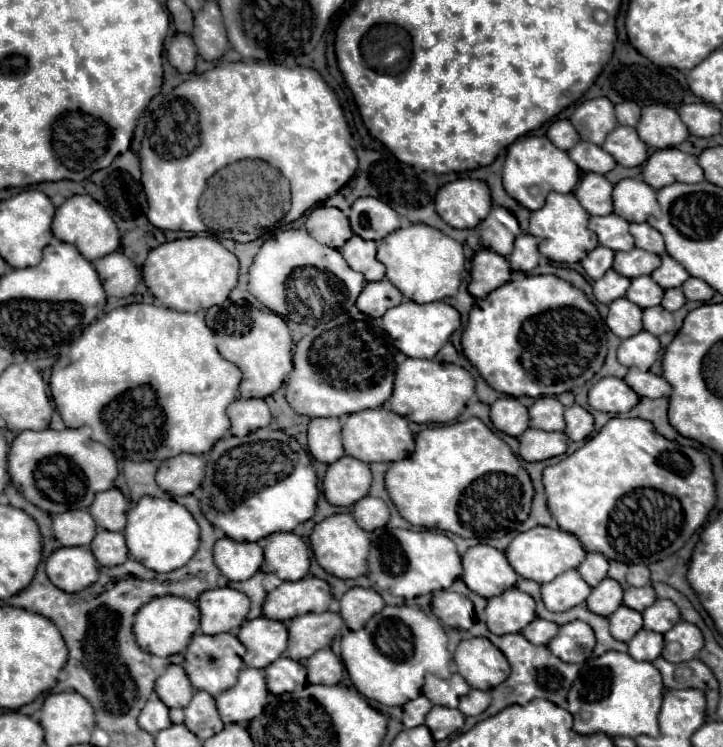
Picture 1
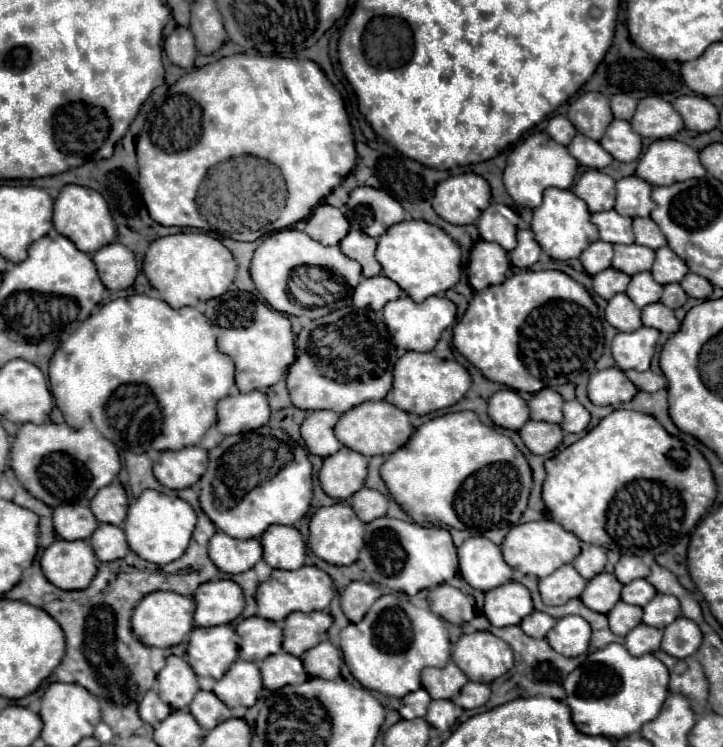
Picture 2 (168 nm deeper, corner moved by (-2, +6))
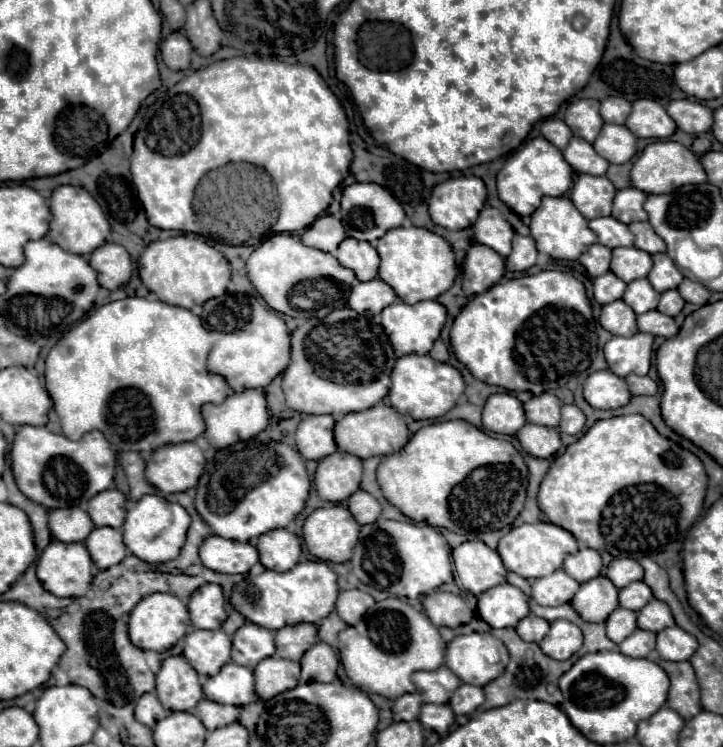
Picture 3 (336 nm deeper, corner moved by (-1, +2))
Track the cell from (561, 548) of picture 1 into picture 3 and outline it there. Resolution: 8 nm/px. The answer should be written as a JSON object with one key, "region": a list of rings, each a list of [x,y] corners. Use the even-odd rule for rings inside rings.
{"region":[[[537,521],[537,523],[519,525],[519,527],[511,529],[507,535],[503,535],[499,541],[497,553],[501,555],[501,559],[505,557],[505,567],[509,571],[513,571],[525,579],[539,579],[539,577],[547,577],[553,571],[561,569],[565,557],[577,553],[577,541],[573,539],[573,535],[569,535],[569,531],[565,531],[553,523]]]}

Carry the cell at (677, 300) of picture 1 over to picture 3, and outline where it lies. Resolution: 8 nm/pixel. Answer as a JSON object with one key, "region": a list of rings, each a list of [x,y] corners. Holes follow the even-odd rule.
{"region":[[[671,289],[671,291],[661,293],[661,301],[659,301],[659,307],[657,307],[657,309],[659,309],[661,313],[669,315],[669,317],[675,317],[675,315],[681,313],[683,305],[685,305],[685,299],[679,295],[677,289]]]}

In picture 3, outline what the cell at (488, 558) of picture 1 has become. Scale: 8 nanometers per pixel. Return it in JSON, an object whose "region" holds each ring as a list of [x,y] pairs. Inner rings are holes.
{"region":[[[465,541],[453,549],[453,563],[461,587],[479,595],[491,587],[505,583],[505,567],[497,551],[489,549],[483,541]]]}

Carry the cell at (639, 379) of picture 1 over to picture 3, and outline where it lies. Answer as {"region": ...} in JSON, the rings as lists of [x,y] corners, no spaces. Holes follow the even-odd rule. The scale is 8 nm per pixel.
{"region":[[[627,375],[625,381],[629,383],[629,391],[633,395],[655,395],[657,393],[657,383],[651,377],[641,377],[641,375]]]}

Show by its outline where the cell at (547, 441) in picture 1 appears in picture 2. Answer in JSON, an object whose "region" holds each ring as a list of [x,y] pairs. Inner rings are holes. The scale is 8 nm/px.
{"region":[[[528,421],[518,433],[520,433],[524,445],[534,455],[546,455],[546,453],[554,451],[562,443],[562,429],[560,429],[560,425],[552,425],[552,423]]]}

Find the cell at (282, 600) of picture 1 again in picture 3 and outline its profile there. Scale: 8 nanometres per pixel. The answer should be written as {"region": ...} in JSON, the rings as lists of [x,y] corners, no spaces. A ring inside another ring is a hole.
{"region":[[[305,561],[297,563],[291,571],[263,571],[257,577],[245,577],[241,583],[233,587],[231,605],[251,623],[257,623],[265,629],[281,629],[293,623],[319,623],[327,617],[339,595],[337,575],[323,561]]]}

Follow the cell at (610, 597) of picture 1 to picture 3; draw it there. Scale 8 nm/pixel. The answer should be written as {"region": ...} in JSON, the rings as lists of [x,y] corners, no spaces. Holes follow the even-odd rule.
{"region":[[[603,575],[583,583],[571,599],[575,611],[591,623],[603,623],[617,607],[617,587]]]}

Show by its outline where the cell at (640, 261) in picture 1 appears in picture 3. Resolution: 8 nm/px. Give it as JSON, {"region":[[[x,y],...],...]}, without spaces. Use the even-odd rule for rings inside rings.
{"region":[[[637,247],[613,249],[611,271],[625,283],[631,283],[633,279],[639,279],[639,277],[647,277],[647,273],[651,271],[651,265],[653,261],[647,251],[641,251]]]}

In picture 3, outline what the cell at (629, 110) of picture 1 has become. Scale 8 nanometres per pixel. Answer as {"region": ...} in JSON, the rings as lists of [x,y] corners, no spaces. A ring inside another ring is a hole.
{"region":[[[607,97],[601,101],[601,117],[605,123],[617,123],[623,125],[625,119],[629,117],[631,103],[623,97]]]}

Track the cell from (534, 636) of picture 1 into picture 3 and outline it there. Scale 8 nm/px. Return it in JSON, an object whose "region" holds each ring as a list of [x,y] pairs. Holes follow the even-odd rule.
{"region":[[[527,615],[525,619],[521,619],[521,623],[517,623],[515,629],[521,635],[521,639],[541,643],[541,639],[549,633],[549,623],[545,619],[541,619],[541,617]]]}

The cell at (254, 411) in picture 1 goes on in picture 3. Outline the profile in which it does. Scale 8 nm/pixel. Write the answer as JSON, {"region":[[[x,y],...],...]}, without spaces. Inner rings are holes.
{"region":[[[253,389],[253,391],[233,393],[221,405],[207,403],[203,407],[203,419],[205,419],[205,425],[207,425],[205,437],[217,449],[229,447],[229,443],[237,443],[237,439],[251,439],[257,433],[261,433],[269,423],[265,393],[263,393],[263,389]]]}

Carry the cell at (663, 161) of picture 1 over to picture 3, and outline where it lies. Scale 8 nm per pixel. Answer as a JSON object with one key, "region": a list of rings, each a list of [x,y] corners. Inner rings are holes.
{"region":[[[655,141],[643,149],[631,169],[631,183],[645,193],[669,193],[685,183],[705,183],[707,175],[699,159],[681,143],[675,141]]]}

